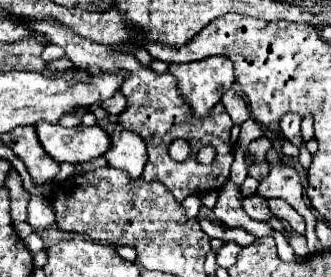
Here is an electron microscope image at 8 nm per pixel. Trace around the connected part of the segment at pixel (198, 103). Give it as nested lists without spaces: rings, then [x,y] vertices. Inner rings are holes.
[[[209,57],[209,59],[193,61],[193,63],[171,63],[169,73],[177,79],[179,95],[187,101],[187,105],[191,107],[191,113],[195,113],[195,117],[207,117],[207,113],[211,113],[215,103],[221,99],[221,95],[227,89],[231,89],[233,81],[235,81],[233,67],[227,57]]]

